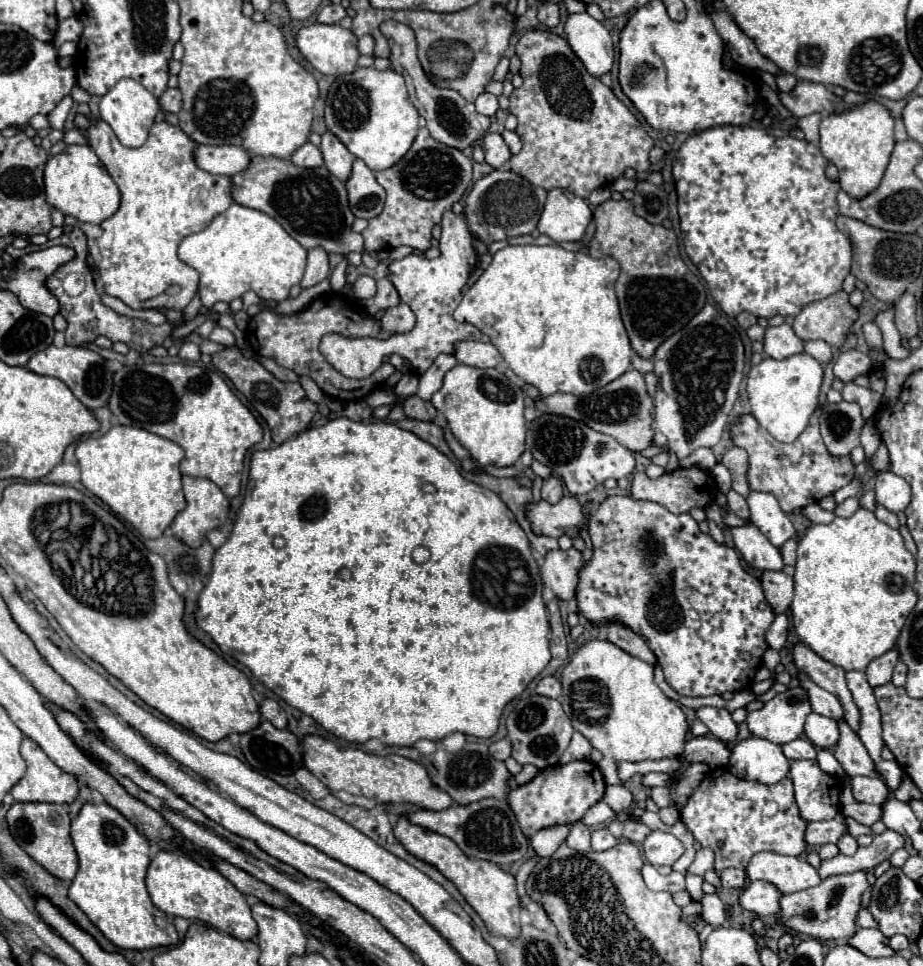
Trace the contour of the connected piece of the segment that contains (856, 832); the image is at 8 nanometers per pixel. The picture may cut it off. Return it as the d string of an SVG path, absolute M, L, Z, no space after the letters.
M845 817L845 825L847 825L847 831L853 835L853 837L859 837L859 835L871 835L871 829L865 827L865 825L859 825L855 819L851 817Z

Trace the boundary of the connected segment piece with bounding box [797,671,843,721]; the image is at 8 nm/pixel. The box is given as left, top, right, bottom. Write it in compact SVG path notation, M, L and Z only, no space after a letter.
M803 671L797 673L797 679L801 683L801 687L807 691L809 695L809 703L811 703L811 709L819 715L825 715L825 717L831 717L835 721L841 721L843 719L843 707L839 703L839 699L835 695L831 695L829 691L821 689L819 685L815 685Z

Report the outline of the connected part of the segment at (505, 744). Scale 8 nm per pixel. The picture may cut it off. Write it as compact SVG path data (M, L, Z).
M505 737L505 739L499 739L499 741L491 743L489 749L491 749L491 755L493 755L495 759L505 761L505 759L511 755L511 741L509 741L507 737Z

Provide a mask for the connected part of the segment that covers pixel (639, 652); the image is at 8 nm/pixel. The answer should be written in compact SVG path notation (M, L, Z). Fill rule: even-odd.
M607 623L605 627L607 627L607 639L609 639L611 643L615 643L617 647L621 647L623 651L627 651L627 653L633 655L633 657L647 661L649 665L657 665L655 653L653 653L653 651L647 647L647 643L645 643L639 635L635 635L631 629L627 629L627 627L619 625L619 623Z

